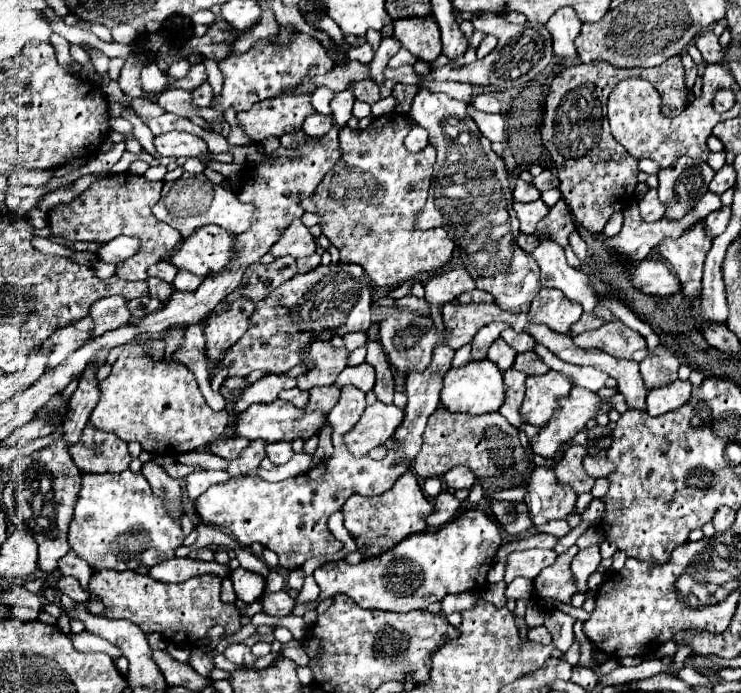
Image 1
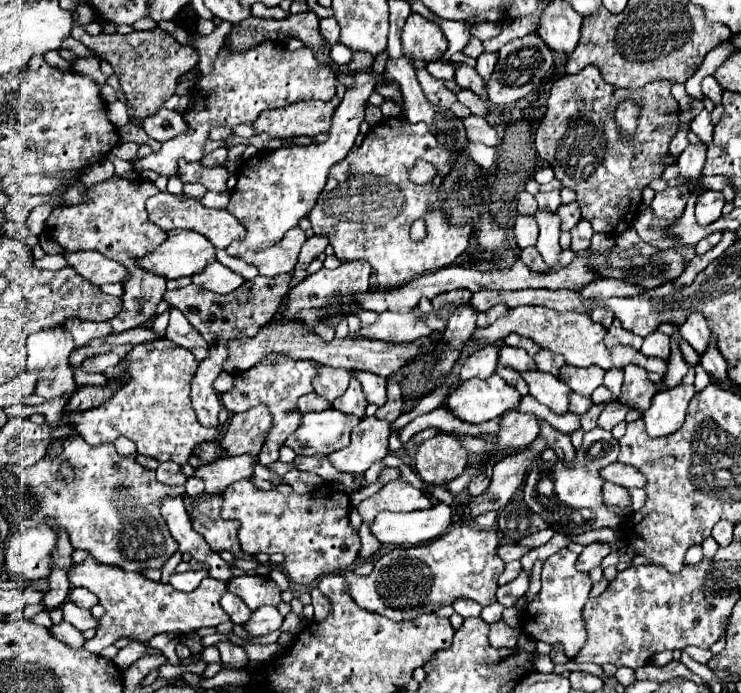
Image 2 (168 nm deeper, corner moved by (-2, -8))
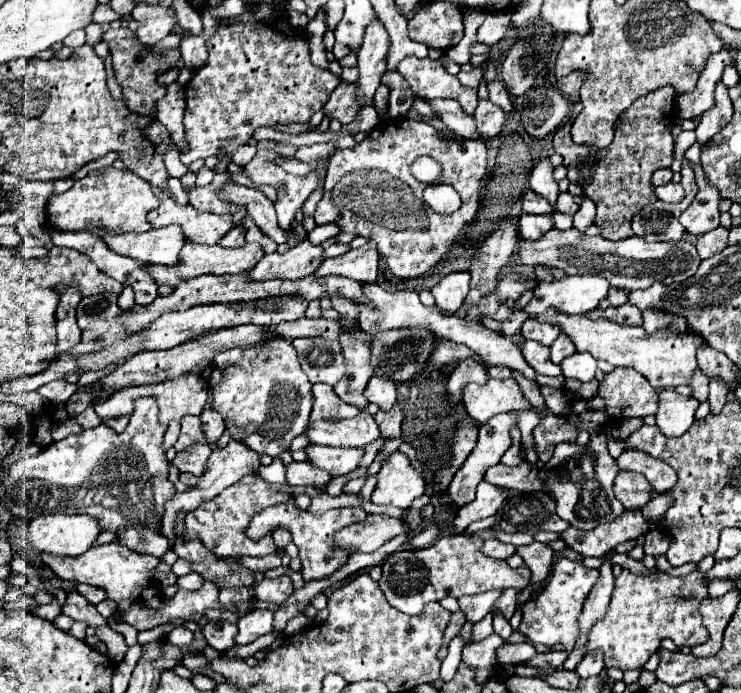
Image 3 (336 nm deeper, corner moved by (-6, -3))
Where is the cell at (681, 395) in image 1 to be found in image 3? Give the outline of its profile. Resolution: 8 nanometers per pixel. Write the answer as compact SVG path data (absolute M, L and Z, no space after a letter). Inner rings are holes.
M661 390L659 392L659 410L655 414L659 430L667 438L677 438L689 430L695 420L695 410L699 402L693 396L677 394L675 390Z

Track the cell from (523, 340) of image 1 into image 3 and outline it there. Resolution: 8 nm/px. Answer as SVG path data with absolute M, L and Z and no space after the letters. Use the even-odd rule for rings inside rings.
M533 316L527 318L527 322L521 328L521 336L527 340L535 340L543 346L551 346L553 340L561 334L559 326L555 324L547 324L547 322L537 322Z

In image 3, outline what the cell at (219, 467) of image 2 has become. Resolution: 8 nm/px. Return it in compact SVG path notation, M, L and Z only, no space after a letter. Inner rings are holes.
M191 444L185 452L179 452L173 460L173 464L181 470L181 472L191 472L195 476L203 474L207 458L211 454L211 446L209 444Z

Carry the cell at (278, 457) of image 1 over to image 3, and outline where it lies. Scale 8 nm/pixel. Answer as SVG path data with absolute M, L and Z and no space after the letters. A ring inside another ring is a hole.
M275 338L267 350L227 350L219 352L213 362L223 370L223 382L213 386L213 404L225 418L233 438L245 442L251 450L271 458L285 452L293 438L305 432L313 406L311 382L299 366L291 340Z

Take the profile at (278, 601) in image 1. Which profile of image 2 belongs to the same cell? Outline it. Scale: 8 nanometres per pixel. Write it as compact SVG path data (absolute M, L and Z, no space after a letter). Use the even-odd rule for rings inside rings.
M265 605L265 607L259 607L257 611L251 613L249 621L243 623L243 629L249 637L263 637L263 635L277 631L281 627L281 623L283 623L283 617L277 611L277 607Z

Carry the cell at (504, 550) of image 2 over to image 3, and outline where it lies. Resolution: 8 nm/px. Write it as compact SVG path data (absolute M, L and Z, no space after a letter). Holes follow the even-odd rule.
M493 538L493 540L485 540L483 552L485 552L487 556L491 556L491 558L501 558L501 560L505 560L505 558L509 558L509 556L515 554L515 548L513 548L511 544L505 544L505 542L499 542L497 538Z

